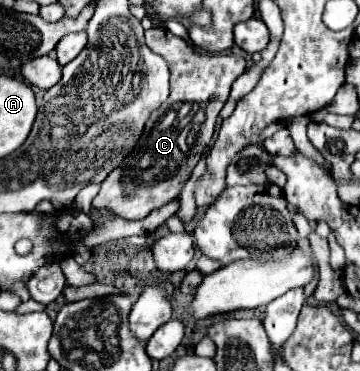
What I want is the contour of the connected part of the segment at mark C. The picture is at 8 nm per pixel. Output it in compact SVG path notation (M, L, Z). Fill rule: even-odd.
M152 27L146 31L146 45L154 53L166 55L172 71L170 97L150 115L138 145L132 149L126 161L122 161L122 165L106 177L100 193L94 197L92 207L98 211L108 211L104 219L110 215L122 219L144 219L150 211L178 197L192 169L212 141L216 119L228 99L232 81L246 71L244 57L234 53L196 55L184 39L162 27Z

